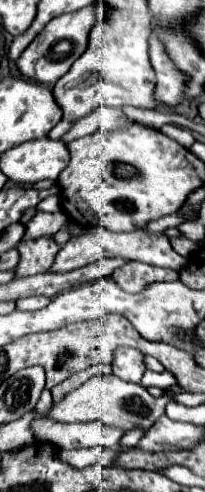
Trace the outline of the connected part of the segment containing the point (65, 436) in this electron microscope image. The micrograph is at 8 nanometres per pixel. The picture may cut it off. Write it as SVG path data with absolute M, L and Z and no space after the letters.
M34 419L30 423L30 431L34 441L50 441L60 449L80 449L80 447L114 447L118 445L120 437L124 433L120 433L120 429L112 429L106 427L100 421L92 421L92 423L60 423L54 419Z

